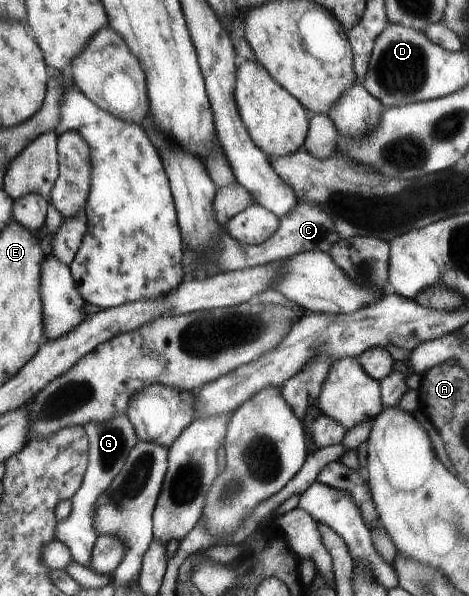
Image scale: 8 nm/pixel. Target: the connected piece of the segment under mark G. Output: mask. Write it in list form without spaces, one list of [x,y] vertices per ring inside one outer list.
[[[117,413],[104,423],[89,420],[82,425],[88,439],[88,464],[81,487],[71,498],[73,511],[69,518],[58,522],[55,541],[63,542],[73,556],[73,561],[90,567],[91,554],[100,536],[95,526],[99,498],[107,491],[114,479],[122,472],[131,450],[140,442],[135,428],[125,413]]]

